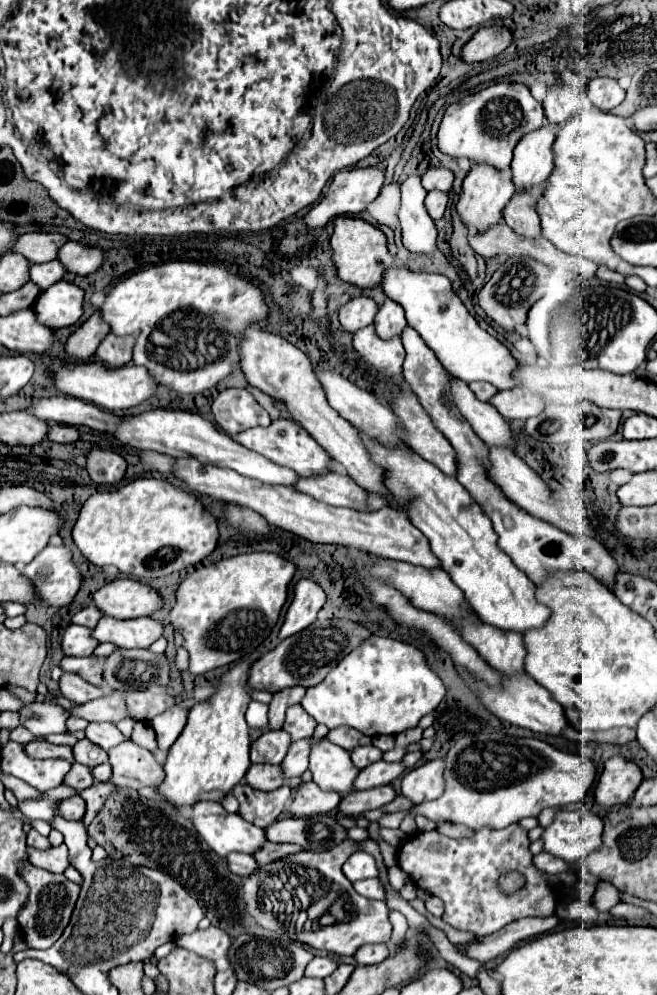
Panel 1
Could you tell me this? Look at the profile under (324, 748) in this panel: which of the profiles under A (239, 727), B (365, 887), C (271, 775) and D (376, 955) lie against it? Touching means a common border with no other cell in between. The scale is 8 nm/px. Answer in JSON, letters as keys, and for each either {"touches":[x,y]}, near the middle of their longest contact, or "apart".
{"A":"apart","B":"apart","C":"apart","D":"apart"}

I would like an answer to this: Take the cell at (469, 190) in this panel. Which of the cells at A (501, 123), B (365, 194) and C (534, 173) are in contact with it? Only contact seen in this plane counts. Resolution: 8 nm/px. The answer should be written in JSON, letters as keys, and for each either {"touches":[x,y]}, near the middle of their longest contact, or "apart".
{"A":{"touches":[491,166]},"B":"apart","C":{"touches":[512,181]}}

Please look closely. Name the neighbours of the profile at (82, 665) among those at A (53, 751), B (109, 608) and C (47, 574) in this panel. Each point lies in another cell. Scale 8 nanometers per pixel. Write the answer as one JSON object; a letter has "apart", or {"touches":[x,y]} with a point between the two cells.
{"A":"apart","B":"apart","C":"apart"}

